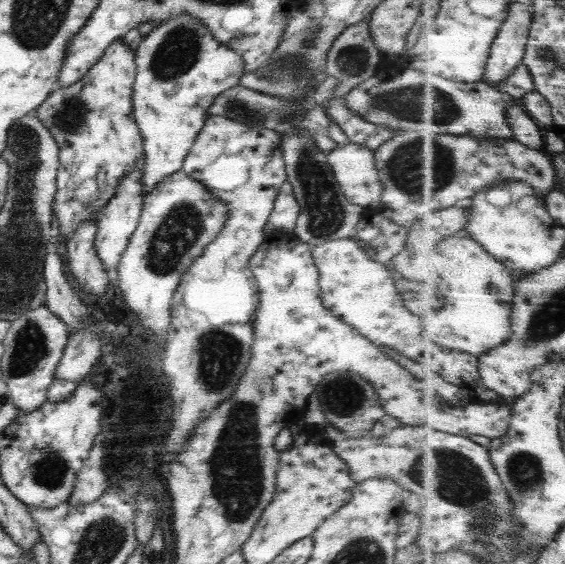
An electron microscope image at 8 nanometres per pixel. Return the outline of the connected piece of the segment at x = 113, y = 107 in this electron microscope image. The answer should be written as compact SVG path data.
M123 37L119 38L107 47L101 59L92 65L78 82L54 89L48 99L45 99L45 103L41 103L39 108L34 110L35 116L51 133L60 149L57 191L52 208L53 218L60 223L61 235L65 242L69 242L71 234L82 221L100 213L102 206L115 195L123 176L127 176L133 170L133 164L144 155L143 139L133 117L132 91L136 76L134 53L135 51L123 42Z

